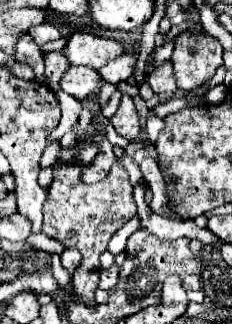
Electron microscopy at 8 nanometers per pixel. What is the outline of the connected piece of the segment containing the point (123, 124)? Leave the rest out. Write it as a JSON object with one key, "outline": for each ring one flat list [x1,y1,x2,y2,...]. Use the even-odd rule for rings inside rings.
{"outline":[[124,95,122,97,122,103,116,111,116,115,110,119,116,133,126,137,128,141,136,141,138,135,140,135,140,123,138,123,138,113,136,113,136,107,134,107,134,101,130,95]]}

